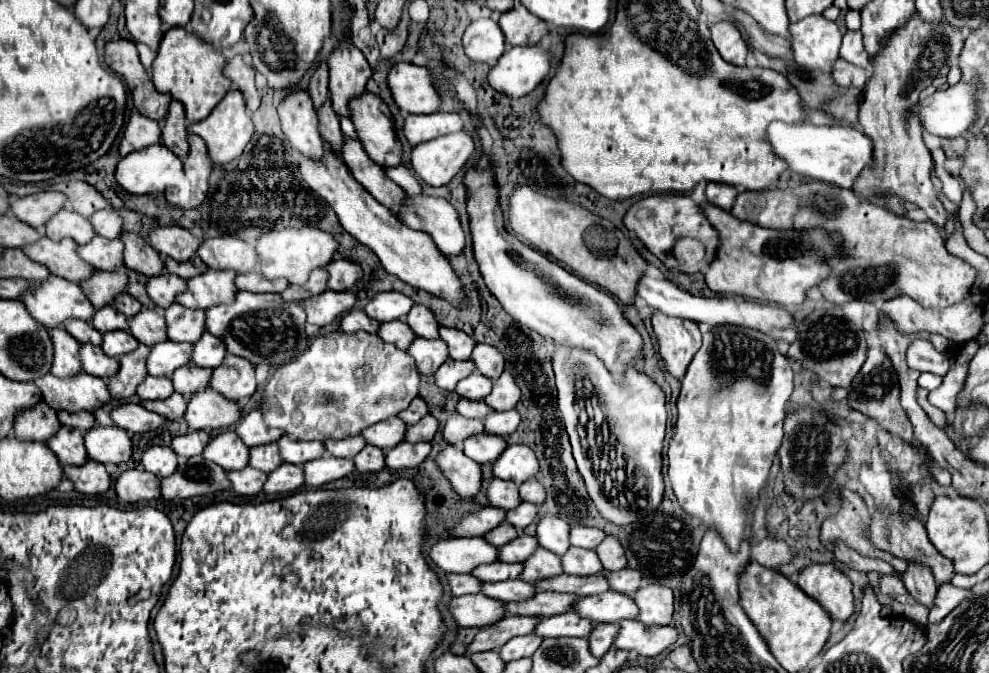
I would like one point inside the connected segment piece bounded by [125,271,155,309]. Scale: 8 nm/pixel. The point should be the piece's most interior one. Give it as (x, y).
(136, 287)

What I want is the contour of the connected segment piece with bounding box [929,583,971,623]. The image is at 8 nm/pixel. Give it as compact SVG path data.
M951 583L937 585L937 597L935 597L935 603L929 613L929 623L941 621L951 609L955 609L963 599L969 599L969 597L971 597L971 591L957 589Z

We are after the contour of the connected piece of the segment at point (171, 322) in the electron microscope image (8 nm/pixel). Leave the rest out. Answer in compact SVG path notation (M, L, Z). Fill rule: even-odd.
M173 303L165 311L165 323L167 323L167 337L171 341L187 341L195 343L199 335L205 331L203 327L203 311L201 309L187 309L179 303Z

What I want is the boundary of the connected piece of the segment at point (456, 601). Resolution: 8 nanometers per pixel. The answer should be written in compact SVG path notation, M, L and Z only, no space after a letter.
M461 595L449 601L449 613L459 627L485 627L503 617L503 603L497 599L477 595Z

